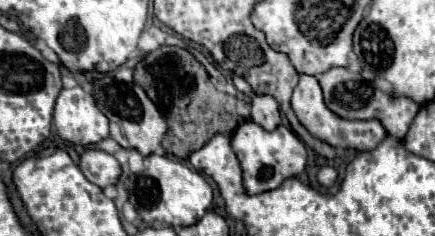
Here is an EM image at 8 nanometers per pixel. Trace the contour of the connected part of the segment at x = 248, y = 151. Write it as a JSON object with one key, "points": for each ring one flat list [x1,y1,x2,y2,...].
{"points":[[252,120,238,124,238,128,232,136,232,150,240,160,240,168,242,168,242,176,244,176,244,188,246,188,248,196,274,190,286,178,302,174,306,168,306,160,308,160,306,144,290,128,278,126,276,130,268,132]]}

